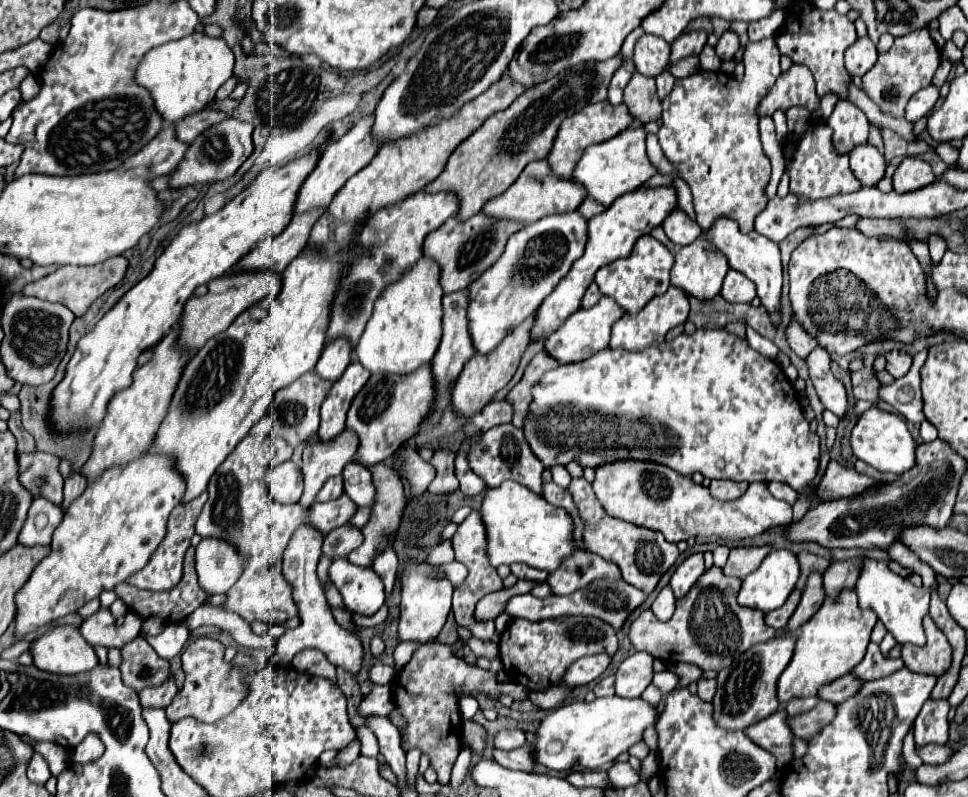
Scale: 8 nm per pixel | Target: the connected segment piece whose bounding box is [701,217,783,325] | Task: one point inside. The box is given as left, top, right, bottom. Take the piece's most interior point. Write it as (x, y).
(752, 254)

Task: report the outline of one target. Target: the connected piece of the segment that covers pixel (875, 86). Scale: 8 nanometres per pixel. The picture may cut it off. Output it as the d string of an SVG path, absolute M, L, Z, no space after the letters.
M915 29L903 37L895 37L893 47L887 53L881 53L877 63L863 75L863 91L875 101L875 105L891 115L905 117L905 105L909 99L923 87L931 85L931 79L941 63L941 51L931 39L927 29Z

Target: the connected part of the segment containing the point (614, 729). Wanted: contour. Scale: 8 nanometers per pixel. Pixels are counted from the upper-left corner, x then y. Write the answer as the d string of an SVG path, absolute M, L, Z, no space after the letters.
M603 697L591 703L575 701L557 707L549 713L539 729L535 741L535 755L537 763L557 771L571 771L571 769L601 769L615 761L621 753L629 751L631 745L643 741L643 733L647 727L655 727L659 719L657 705L647 703L641 697L623 699L623 697Z

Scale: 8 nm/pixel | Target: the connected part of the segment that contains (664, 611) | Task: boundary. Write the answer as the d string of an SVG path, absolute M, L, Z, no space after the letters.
M665 585L665 587L657 593L651 609L653 609L653 613L655 613L657 619L661 619L661 621L671 619L673 611L675 611L675 595L673 595L673 591L671 591L669 585Z

